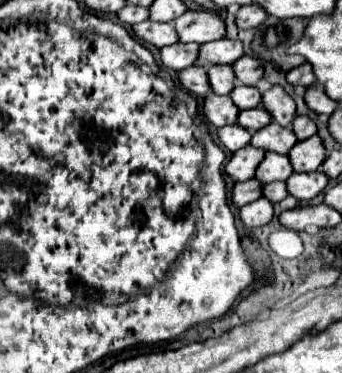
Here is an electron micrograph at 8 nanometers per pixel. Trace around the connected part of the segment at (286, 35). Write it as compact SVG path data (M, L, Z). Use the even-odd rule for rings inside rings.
M267 18L263 26L255 30L255 38L251 44L253 54L259 60L273 62L279 70L285 70L285 72L305 64L307 60L303 56L287 54L287 48L303 38L305 26L307 26L305 18L285 18L285 20Z

